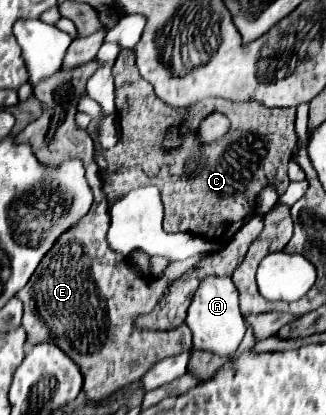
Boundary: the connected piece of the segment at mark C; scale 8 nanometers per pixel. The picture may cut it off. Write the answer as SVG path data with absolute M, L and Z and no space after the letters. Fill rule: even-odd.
M122 49L112 75L116 77L116 111L120 119L120 139L116 147L104 153L108 161L108 175L112 183L104 183L104 191L112 201L112 195L124 195L128 189L156 185L160 189L160 197L164 203L164 231L188 231L206 237L208 241L220 241L224 235L226 239L232 237L254 213L256 197L264 187L274 185L276 191L282 195L290 181L288 181L288 163L292 151L298 143L294 131L294 113L296 109L270 109L258 101L228 101L228 99L206 99L192 103L190 107L176 109L162 103L152 87L140 79L136 73L134 51ZM212 111L224 113L232 121L232 131L212 143L198 141L198 127L204 117Z

